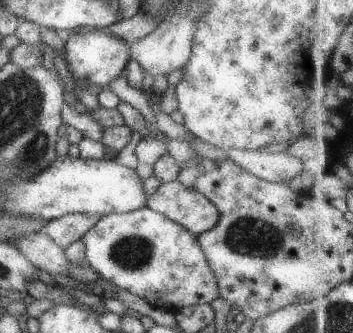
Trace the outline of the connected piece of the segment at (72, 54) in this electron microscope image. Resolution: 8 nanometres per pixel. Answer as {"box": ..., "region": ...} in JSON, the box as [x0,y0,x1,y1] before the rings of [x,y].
{"box":[64,28,132,88],"region":[[[96,28],[88,33],[76,33],[64,36],[65,57],[68,70],[74,80],[85,80],[88,84],[102,88],[109,86],[125,71],[132,58],[127,51],[127,43],[109,35],[105,29]]]}

